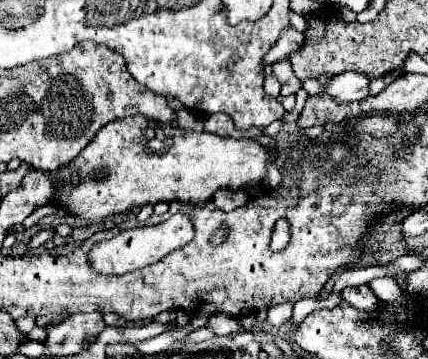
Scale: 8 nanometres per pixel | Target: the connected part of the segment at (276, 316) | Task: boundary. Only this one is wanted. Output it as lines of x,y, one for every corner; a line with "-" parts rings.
281,303
281,305
275,305
267,311
267,323
273,325
273,327
279,327
283,323
287,323
291,319
291,313
293,313
293,305
291,303

